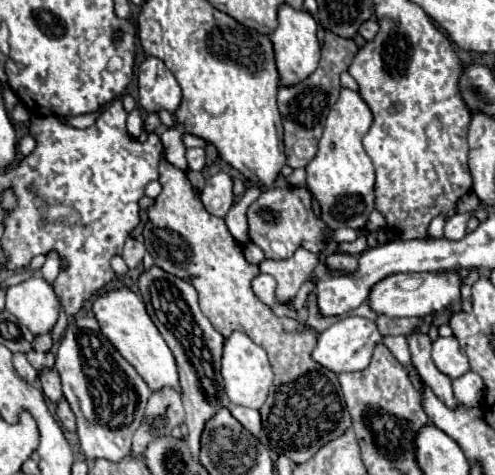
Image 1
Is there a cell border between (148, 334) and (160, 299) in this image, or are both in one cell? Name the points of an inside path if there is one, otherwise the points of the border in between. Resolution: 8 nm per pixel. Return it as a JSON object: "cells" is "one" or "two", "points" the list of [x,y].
{"cells":"two","points":[[138,293],[146,306],[150,319],[156,325],[160,335],[162,335],[176,358],[181,394]]}

